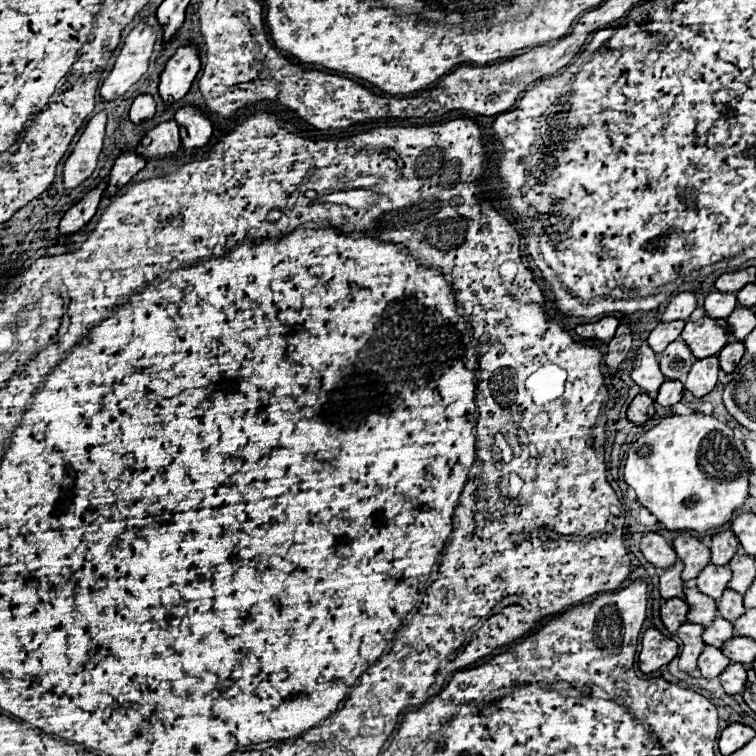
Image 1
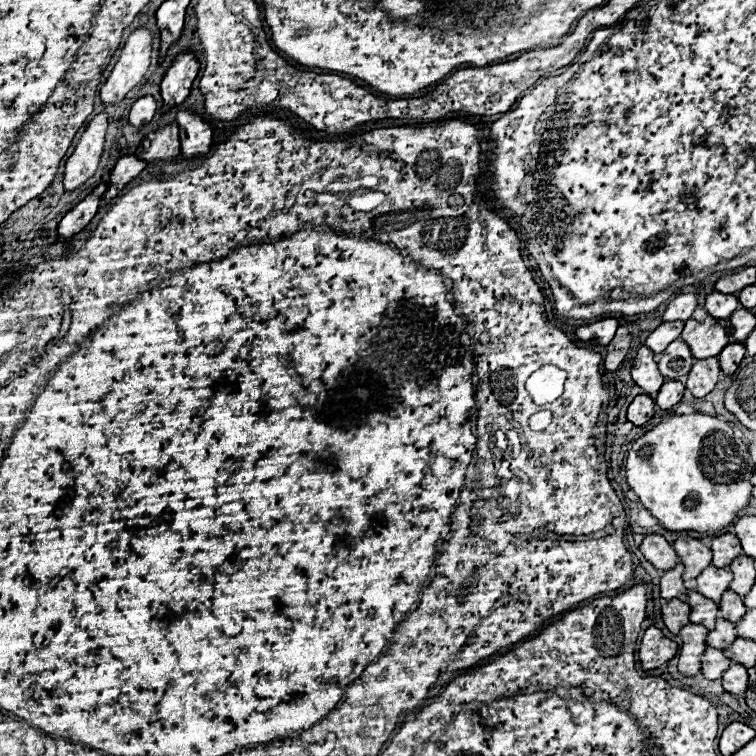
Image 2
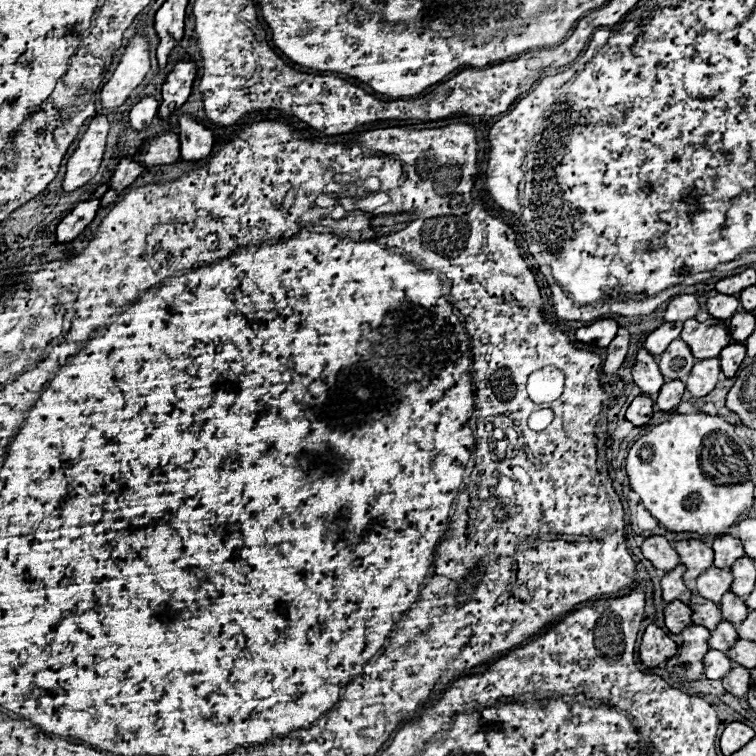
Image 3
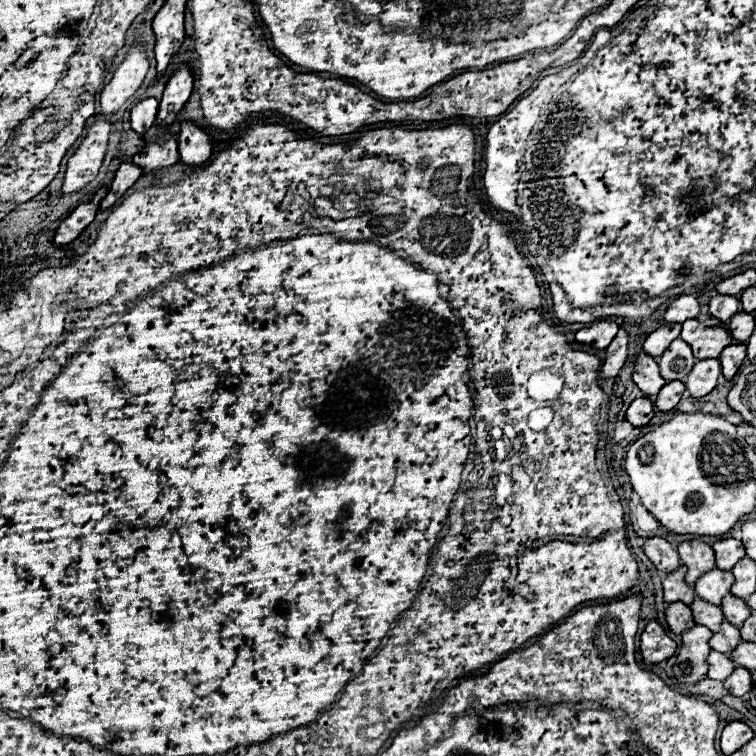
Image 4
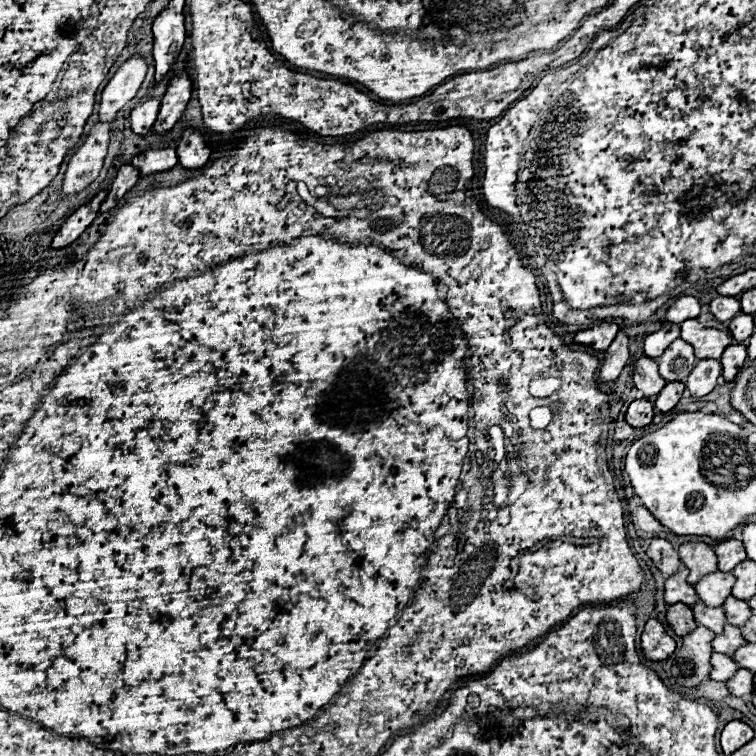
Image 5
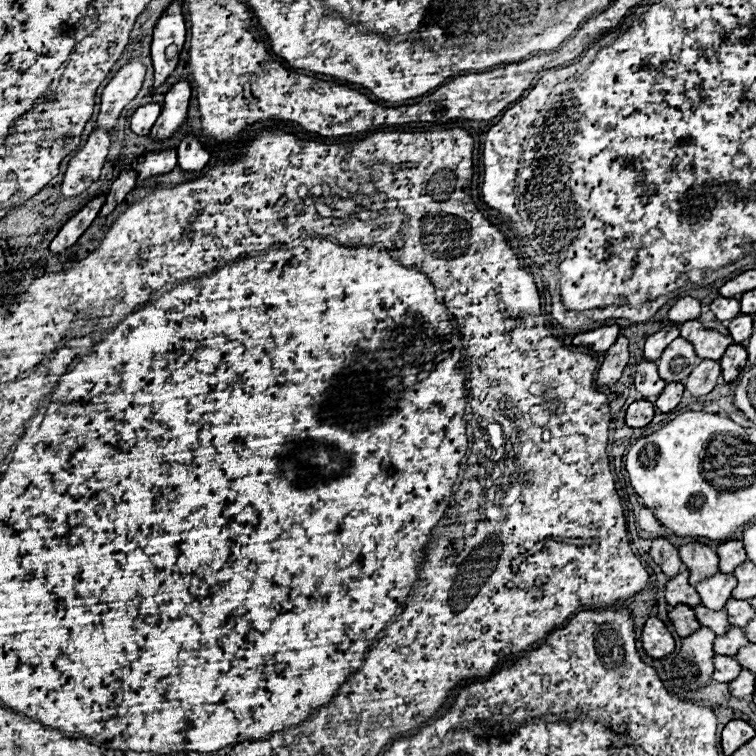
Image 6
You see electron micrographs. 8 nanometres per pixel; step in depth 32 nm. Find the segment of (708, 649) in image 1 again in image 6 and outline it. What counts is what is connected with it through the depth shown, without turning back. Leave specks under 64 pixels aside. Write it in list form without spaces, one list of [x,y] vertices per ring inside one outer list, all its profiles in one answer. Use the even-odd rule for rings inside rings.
[[[714,654],[714,672],[712,672],[712,678],[716,682],[730,682],[732,678],[736,678],[736,672],[740,672],[740,670],[742,670],[742,666],[734,658]]]

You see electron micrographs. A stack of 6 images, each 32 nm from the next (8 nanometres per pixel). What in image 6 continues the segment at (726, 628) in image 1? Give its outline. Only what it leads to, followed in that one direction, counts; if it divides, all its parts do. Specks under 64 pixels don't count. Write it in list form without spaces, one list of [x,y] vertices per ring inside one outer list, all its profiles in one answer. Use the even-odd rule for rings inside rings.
[[[728,626],[726,634],[722,634],[714,640],[714,652],[734,656],[736,650],[740,650],[740,646],[746,646],[746,644],[748,644],[748,640],[746,640],[744,632],[736,626]]]

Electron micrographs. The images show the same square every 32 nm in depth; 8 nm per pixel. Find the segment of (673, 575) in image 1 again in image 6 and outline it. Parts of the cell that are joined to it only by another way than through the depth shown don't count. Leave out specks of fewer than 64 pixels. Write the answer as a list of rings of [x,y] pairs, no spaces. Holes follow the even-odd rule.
[[[682,566],[682,570],[666,582],[666,602],[670,606],[676,606],[680,602],[688,606],[696,606],[700,602],[700,596],[696,594],[696,590],[688,584],[688,568]]]

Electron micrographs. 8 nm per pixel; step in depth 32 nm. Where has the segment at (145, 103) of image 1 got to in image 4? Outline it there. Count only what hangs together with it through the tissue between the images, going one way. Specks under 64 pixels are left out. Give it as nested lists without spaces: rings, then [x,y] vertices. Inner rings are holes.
[[[146,98],[146,100],[138,102],[130,110],[132,130],[134,132],[146,132],[152,126],[152,122],[156,120],[156,114],[158,114],[158,100],[156,98]]]

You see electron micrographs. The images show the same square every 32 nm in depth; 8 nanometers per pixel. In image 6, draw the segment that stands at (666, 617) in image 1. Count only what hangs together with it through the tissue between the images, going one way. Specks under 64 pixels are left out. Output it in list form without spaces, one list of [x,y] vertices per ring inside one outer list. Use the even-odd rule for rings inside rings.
[[[676,604],[668,612],[668,620],[672,622],[678,636],[688,636],[700,628],[700,624],[696,622],[696,616],[694,616],[694,610],[686,604]]]

